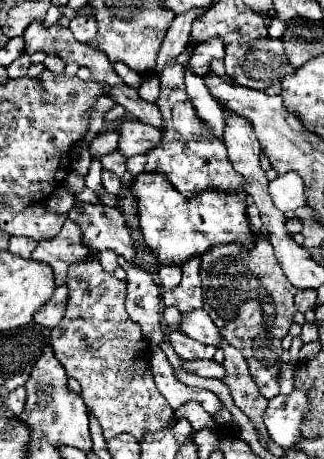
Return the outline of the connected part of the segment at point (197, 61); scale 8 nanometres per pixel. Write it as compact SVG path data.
M211 38L211 40L205 40L205 42L199 42L193 50L193 56L191 56L191 70L195 74L209 74L211 70L211 60L223 60L225 58L225 46L221 42L221 38Z

